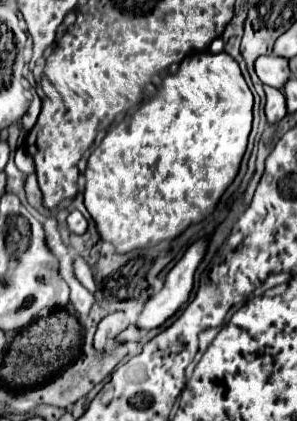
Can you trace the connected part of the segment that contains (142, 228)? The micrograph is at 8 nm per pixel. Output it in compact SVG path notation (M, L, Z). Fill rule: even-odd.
M209 51L187 55L187 59L181 61L177 73L165 77L161 87L157 89L157 93L149 101L145 101L131 115L131 119L125 119L119 125L115 125L113 129L109 129L109 133L105 135L101 145L93 151L93 155L87 161L87 171L85 171L85 177L87 177L87 183L85 183L85 207L91 213L91 217L95 219L95 225L97 225L97 231L99 231L101 239L109 241L119 253L127 253L127 251L133 251L133 249L139 249L139 247L157 245L163 239L175 239L189 225L195 225L195 223L203 221L207 215L211 215L213 209L217 207L221 195L233 183L233 179L235 179L235 175L239 171L239 163L243 159L243 153L245 153L245 147L247 147L247 139L249 139L249 133L251 133L251 119L253 119L251 117L251 109L253 109L253 93L249 91L243 75L241 75L241 69L239 69L237 61L231 55L227 55L225 51L217 53L217 55L213 55Z

